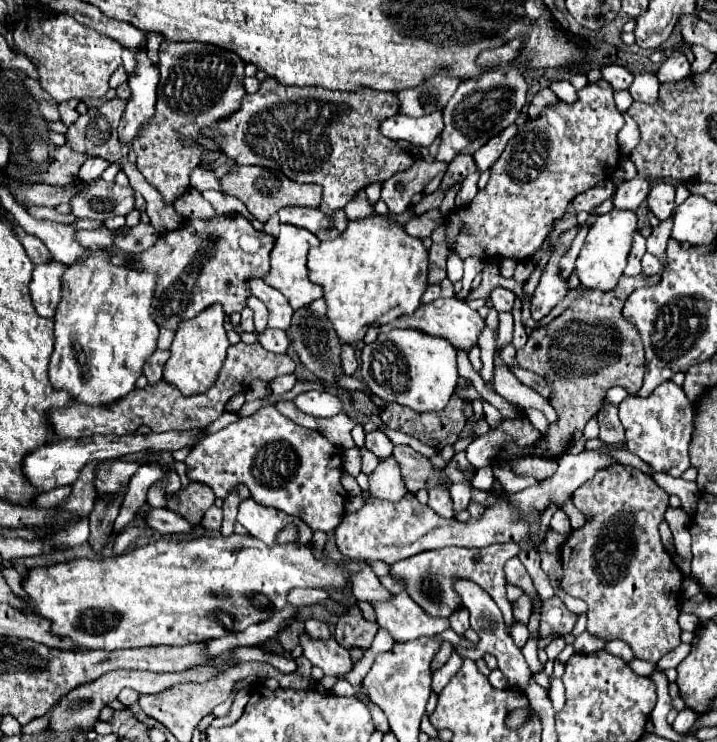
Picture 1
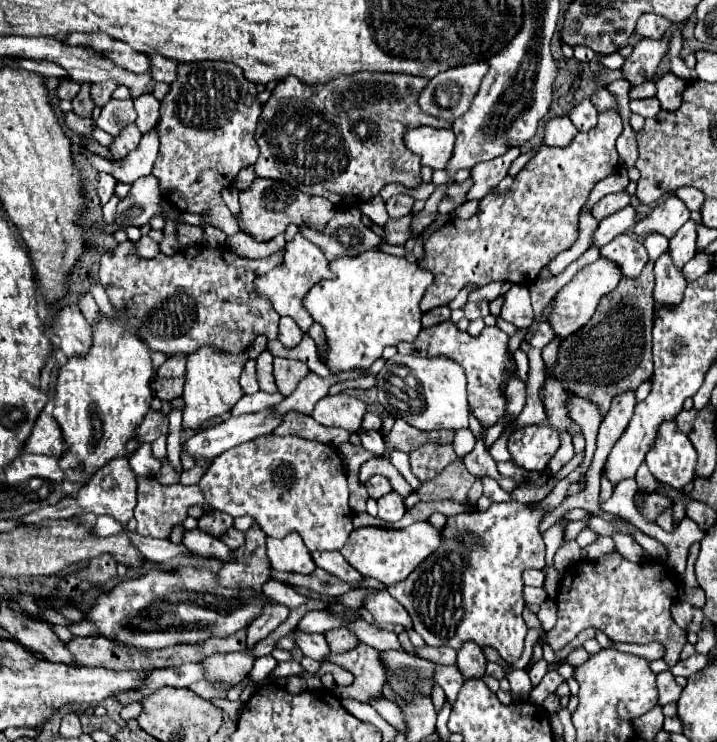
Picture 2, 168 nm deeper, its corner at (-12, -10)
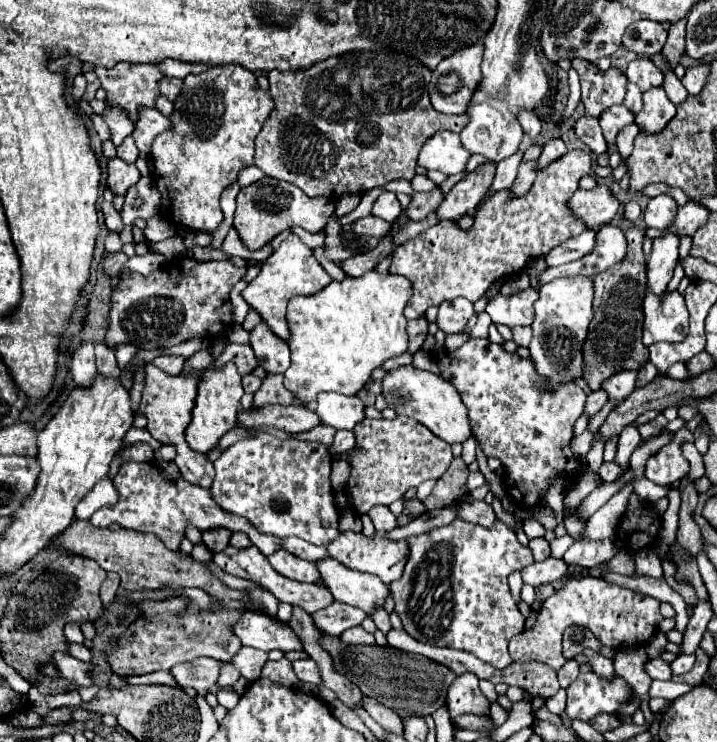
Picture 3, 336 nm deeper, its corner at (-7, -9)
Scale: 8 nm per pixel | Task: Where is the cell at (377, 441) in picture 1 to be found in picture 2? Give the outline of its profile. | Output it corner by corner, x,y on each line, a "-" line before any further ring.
360,431
358,437
360,437
360,443
362,443
362,447
366,451
382,455
382,451
384,451
384,437
378,431

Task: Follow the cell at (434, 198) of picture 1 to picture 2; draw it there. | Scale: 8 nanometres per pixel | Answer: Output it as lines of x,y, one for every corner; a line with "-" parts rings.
412,215
402,217
402,219
388,219
384,225
384,241
390,245
404,245
408,239
408,229
410,229

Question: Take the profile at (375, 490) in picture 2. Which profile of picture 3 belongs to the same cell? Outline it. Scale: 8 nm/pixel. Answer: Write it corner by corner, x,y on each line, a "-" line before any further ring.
397,416
393,420
365,418
353,430
357,436
357,446
363,452
349,458
351,478
347,480
345,492
353,498
357,514
365,514
377,504
389,506
411,486
419,486
425,480
437,480
453,460
451,446
447,446
447,442
435,438
431,430
407,416

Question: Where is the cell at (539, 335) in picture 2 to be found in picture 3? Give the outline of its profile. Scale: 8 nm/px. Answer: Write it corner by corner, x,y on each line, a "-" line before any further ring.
531,326
513,328
513,340
515,340
519,346
529,346
529,342
531,342

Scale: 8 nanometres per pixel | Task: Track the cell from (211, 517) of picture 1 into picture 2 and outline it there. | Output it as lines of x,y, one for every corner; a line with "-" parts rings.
228,529
222,537
220,537
230,549
238,549
238,547
242,547
244,545
244,533
242,531
238,531
238,529

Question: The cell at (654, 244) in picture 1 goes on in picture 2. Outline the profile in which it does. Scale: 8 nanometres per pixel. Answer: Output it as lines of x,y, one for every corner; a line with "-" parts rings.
668,253
656,259
654,275
654,311
660,311
664,307
676,307
684,297
686,279
682,271
676,271
676,267
672,267

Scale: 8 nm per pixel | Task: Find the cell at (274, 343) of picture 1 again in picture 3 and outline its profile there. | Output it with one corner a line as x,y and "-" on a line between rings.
267,374
263,378
261,388
255,392
253,408
261,408
265,404
293,404
295,396
283,386
283,374

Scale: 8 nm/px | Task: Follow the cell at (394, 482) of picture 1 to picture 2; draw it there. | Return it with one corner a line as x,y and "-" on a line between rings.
390,491
388,495
380,497
378,499
378,517
382,521
388,521
388,523
394,523
398,519
402,519
402,515
406,513
404,509
404,503
402,503
402,497
394,491

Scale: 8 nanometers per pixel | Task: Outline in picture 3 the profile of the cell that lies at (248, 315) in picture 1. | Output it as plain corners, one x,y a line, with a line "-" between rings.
229,342
225,352
219,356
219,360
215,360
215,366
221,368
225,362
233,362
241,376
249,374
257,366
257,358
249,344
231,344

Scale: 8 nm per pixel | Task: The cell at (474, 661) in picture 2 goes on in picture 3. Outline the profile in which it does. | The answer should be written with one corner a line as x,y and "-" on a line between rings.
461,674
449,686
447,706
451,710
451,718
473,712
473,714
489,714
489,700
479,690
479,678
471,674

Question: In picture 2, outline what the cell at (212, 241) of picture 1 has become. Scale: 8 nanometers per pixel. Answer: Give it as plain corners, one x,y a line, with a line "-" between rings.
118,243
112,251
106,251
100,259
100,283
104,285
110,303
116,311
128,313
136,319
138,337
152,349
162,353
194,353
202,345
212,345
216,349
224,349
228,353
244,351
256,335
266,335
268,339
276,339
276,323
280,315
276,315
274,307
268,305
266,299
260,299
254,291
252,281
278,267
284,259
284,251
270,255
268,259
242,259
228,247
210,249
204,245
190,247
178,251
174,257
158,255
156,259
140,257
132,243

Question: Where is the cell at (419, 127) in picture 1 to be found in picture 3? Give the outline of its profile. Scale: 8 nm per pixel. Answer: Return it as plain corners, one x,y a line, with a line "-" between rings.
443,130
427,138
419,152
419,166
423,166
425,170
439,170
451,176
465,170
469,156
471,154
461,146
459,134

